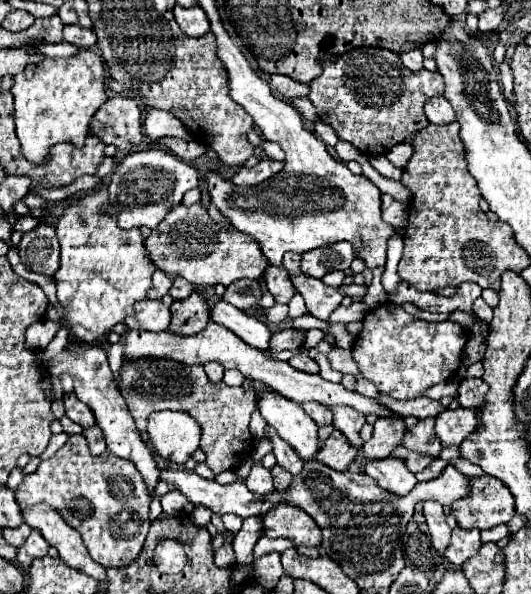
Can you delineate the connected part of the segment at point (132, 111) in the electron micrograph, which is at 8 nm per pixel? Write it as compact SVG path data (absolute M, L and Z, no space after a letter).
M110 96L100 110L94 114L88 132L92 136L96 136L100 142L104 144L114 144L118 150L132 150L134 146L142 144L144 140L144 132L142 132L142 104L136 98L128 98L128 96Z

